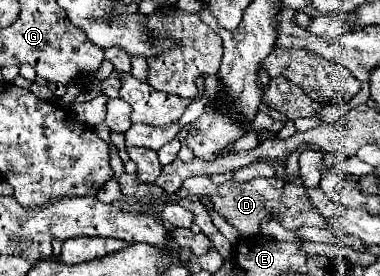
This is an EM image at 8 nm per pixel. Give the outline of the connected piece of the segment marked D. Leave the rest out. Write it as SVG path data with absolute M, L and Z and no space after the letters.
M206 175L202 177L190 177L182 183L182 187L176 191L178 197L190 197L190 195L208 195L212 203L216 205L216 211L226 217L230 225L240 229L244 235L256 235L260 233L260 223L266 219L280 219L280 225L284 229L298 229L304 225L314 225L320 229L326 229L324 217L318 213L318 209L310 203L310 197L302 185L286 183L278 177L270 179L252 179L248 183L234 185L232 181L220 185L214 185Z

